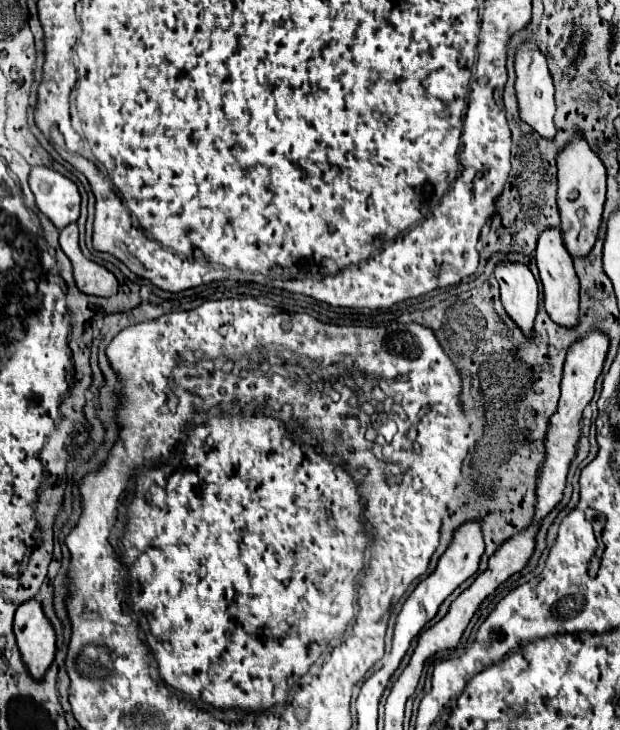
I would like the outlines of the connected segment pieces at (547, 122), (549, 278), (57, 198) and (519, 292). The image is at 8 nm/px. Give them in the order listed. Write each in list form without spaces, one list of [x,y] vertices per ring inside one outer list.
[[[524,43],[516,53],[516,97],[518,97],[518,113],[524,123],[528,123],[540,137],[554,139],[554,85],[548,73],[546,57],[536,49],[536,43]]]
[[[546,229],[540,235],[538,247],[536,247],[536,265],[538,265],[542,287],[544,287],[544,309],[546,309],[548,317],[556,325],[562,325],[566,329],[574,329],[578,325],[580,285],[578,285],[578,277],[576,277],[574,267],[572,267],[572,257],[570,257],[570,253],[566,253],[566,247],[562,245],[560,229]]]
[[[32,167],[30,189],[36,199],[36,207],[58,227],[74,223],[80,215],[78,187],[64,175],[48,167]]]
[[[522,263],[498,265],[494,277],[500,283],[500,301],[510,319],[520,327],[524,337],[532,337],[538,313],[538,285],[530,269]]]

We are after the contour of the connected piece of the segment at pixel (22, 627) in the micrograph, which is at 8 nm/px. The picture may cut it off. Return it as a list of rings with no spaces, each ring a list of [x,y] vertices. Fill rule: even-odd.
[[[32,599],[18,607],[14,617],[14,635],[28,675],[42,681],[44,673],[54,661],[56,633],[42,613],[42,605],[38,601]]]

